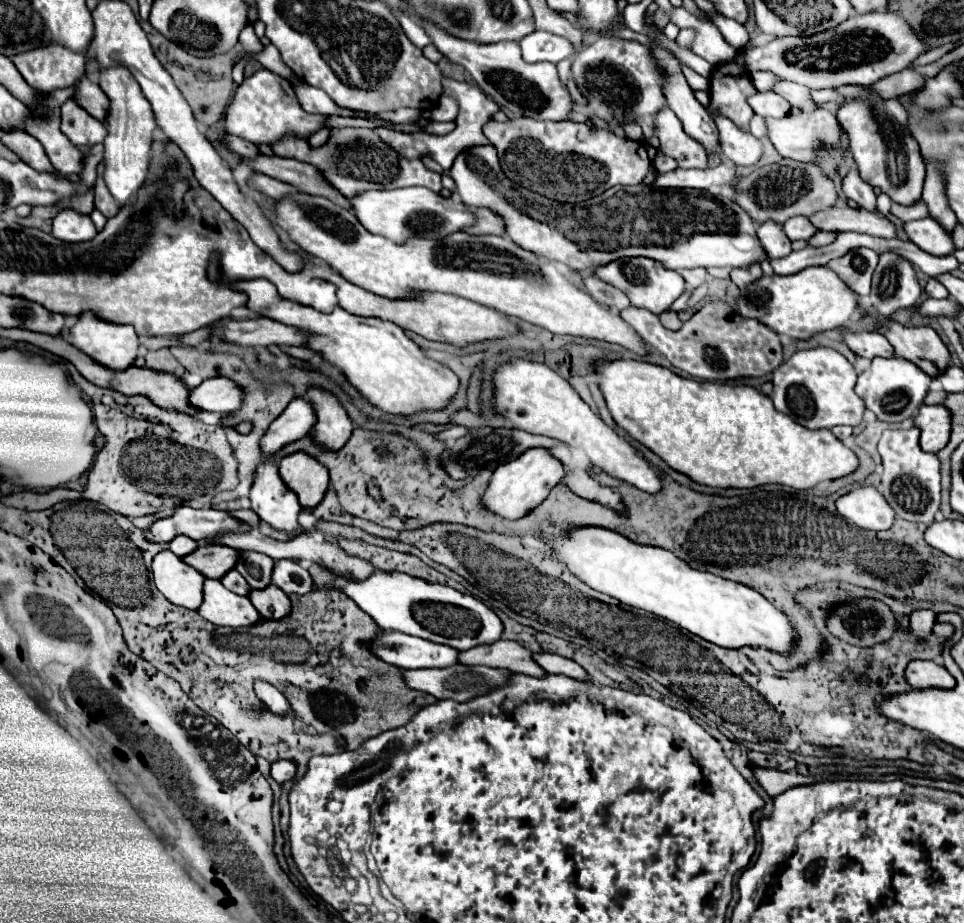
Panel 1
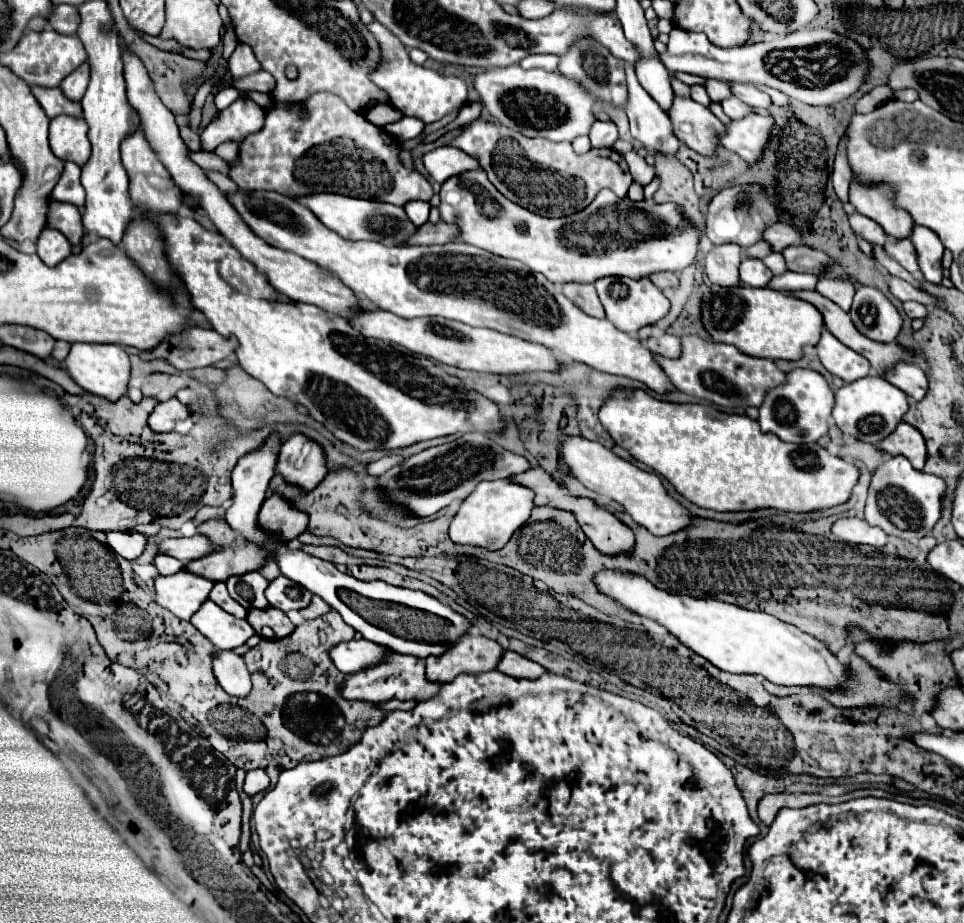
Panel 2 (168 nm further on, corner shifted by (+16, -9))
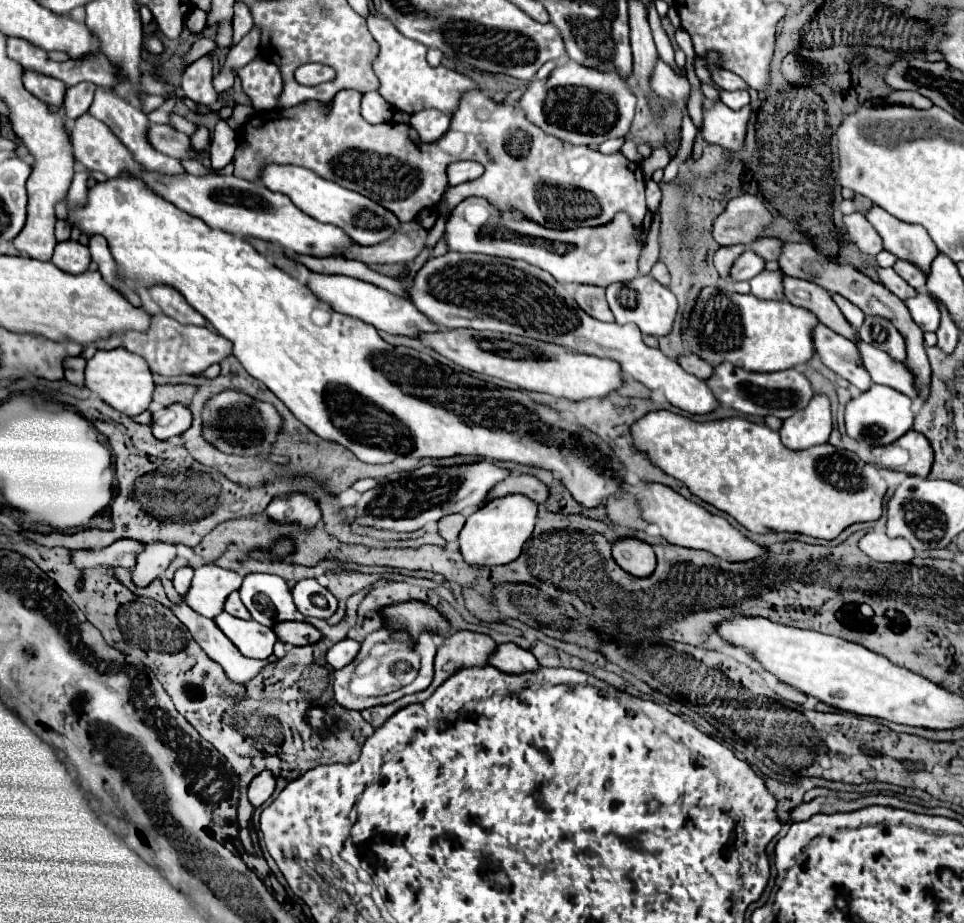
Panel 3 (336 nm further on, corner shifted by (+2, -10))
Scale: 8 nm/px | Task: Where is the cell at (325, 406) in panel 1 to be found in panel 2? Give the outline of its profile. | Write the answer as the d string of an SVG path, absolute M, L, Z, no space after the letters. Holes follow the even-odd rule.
M294 433L282 443L276 467L286 481L306 491L314 489L328 473L322 445L302 433Z

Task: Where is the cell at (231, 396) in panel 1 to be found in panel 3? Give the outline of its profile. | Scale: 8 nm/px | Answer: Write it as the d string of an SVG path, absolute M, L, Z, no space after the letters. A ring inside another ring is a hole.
M172 404L164 410L152 412L152 434L158 440L168 440L172 436L180 436L182 432L186 432L192 424L192 414L186 406L182 404Z

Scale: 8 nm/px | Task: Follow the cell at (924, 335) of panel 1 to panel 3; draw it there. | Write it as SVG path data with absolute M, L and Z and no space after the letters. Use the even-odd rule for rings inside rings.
M786 276L784 278L784 296L790 304L810 310L820 320L820 324L828 326L830 330L846 336L848 340L856 338L856 330L846 322L846 318L842 318L842 312L838 310L838 306L834 306L830 292L822 290L820 286L814 286L806 280Z

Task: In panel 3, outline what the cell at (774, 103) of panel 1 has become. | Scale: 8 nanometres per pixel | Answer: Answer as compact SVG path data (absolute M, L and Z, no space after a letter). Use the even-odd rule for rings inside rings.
M720 90L720 100L732 110L740 110L742 106L746 106L750 102L750 94L748 94L748 90L734 90L734 92Z

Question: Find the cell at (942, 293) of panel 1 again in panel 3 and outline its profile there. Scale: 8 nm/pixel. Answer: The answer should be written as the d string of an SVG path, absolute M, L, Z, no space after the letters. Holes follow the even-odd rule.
M918 292L916 296L906 300L912 320L920 326L922 332L936 332L940 326L940 308L934 298L926 292Z

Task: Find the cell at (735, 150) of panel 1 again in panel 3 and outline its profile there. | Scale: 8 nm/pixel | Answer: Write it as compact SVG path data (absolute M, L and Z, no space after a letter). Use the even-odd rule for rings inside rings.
M660 56L650 74L650 86L656 94L660 94L662 98L666 98L670 104L678 108L684 108L690 96L690 82L684 76L676 74L676 70L668 66Z

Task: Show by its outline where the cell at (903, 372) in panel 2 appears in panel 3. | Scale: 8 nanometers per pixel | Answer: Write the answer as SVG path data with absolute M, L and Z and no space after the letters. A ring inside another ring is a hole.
M860 338L856 340L856 348L860 354L860 362L866 368L866 372L870 374L874 384L890 386L890 388L894 388L910 398L918 396L918 390L914 386L914 378L906 370L904 364L890 362L890 358L886 358L886 354L882 354L882 350L862 342Z

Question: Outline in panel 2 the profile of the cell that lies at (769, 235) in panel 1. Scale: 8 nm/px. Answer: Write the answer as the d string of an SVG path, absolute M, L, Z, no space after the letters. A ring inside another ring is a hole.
M744 257L740 263L740 281L748 287L766 287L772 271L762 263L762 259Z

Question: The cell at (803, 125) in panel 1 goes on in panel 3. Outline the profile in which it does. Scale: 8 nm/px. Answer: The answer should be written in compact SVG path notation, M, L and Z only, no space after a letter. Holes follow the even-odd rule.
M720 100L708 102L702 108L702 138L708 144L718 144L728 150L738 150L742 138L746 138L746 122L750 116L750 106L740 110L730 110Z

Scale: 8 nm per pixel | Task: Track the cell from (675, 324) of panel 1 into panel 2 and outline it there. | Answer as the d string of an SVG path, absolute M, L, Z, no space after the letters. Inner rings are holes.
M660 335L660 337L650 337L644 341L644 345L654 351L654 353L660 353L664 357L678 357L680 355L680 339L674 337L674 335Z

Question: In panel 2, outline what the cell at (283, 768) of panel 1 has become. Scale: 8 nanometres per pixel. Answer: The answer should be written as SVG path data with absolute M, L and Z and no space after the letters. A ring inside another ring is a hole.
M254 769L254 771L248 771L246 773L246 781L244 781L244 791L248 795L256 795L258 791L264 791L268 789L270 785L270 779L266 775L264 769Z

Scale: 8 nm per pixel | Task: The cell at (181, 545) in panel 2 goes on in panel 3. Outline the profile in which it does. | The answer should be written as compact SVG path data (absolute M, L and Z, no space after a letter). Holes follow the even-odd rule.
M164 542L146 544L144 550L138 552L136 556L136 566L132 568L132 582L140 588L148 586L156 578L160 578L160 574L168 568L174 556L176 556L176 546Z

